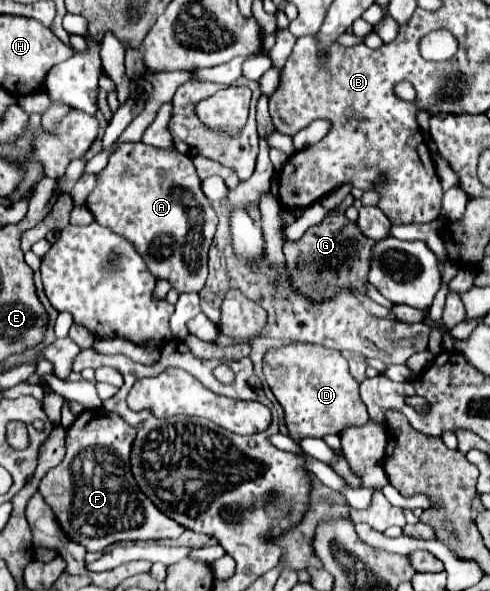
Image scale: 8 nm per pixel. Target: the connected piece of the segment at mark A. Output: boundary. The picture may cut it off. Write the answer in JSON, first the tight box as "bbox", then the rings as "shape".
{"bbox":[87,143,217,293],"shape":[[[145,143],[121,145],[109,157],[107,167],[97,175],[97,185],[87,199],[87,209],[93,213],[95,221],[133,241],[157,279],[169,279],[171,287],[181,293],[199,293],[203,289],[207,279],[207,251],[217,229],[217,215],[207,197],[203,197],[201,181],[187,155],[179,153],[175,147],[155,149]]]}

